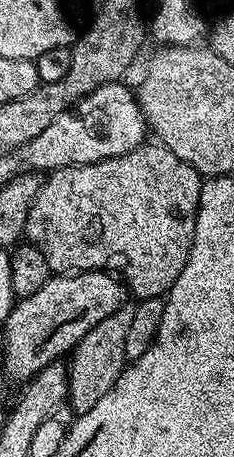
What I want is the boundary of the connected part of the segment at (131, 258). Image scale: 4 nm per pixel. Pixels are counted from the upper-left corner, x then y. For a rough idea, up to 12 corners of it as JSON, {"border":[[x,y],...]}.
{"border":[[159,142],[53,171],[27,242],[158,299],[201,175]]}

